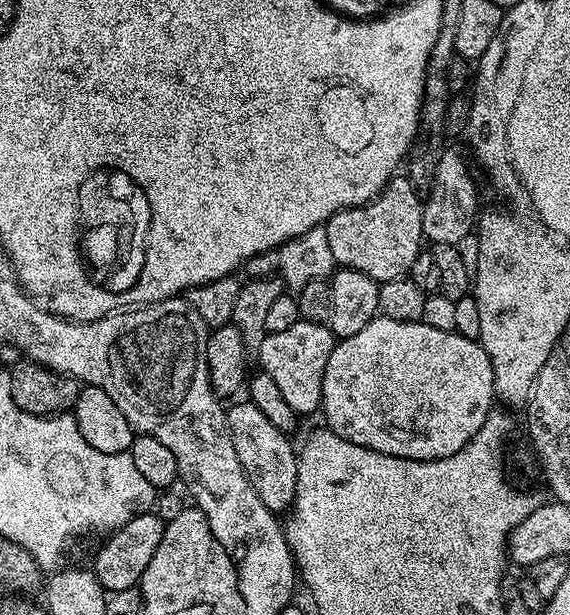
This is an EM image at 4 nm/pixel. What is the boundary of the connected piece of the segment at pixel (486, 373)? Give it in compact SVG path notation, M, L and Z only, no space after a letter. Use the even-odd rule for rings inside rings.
M376 316L372 322L365 324L365 328L361 328L361 332L336 341L333 352L329 356L329 364L325 364L321 414L327 417L326 429L349 440L349 444L361 444L361 448L369 448L373 452L385 452L385 456L401 456L405 460L437 460L445 456L453 456L453 452L461 452L461 448L465 448L465 444L469 444L469 440L473 440L477 432L481 432L481 424L485 424L496 402L493 364L490 363L489 356L480 341L461 336L454 330L441 332L441 328L429 328L429 324L421 320L406 322Z

